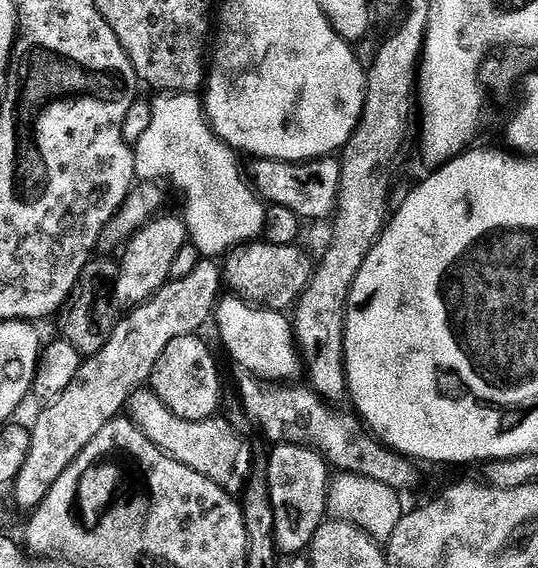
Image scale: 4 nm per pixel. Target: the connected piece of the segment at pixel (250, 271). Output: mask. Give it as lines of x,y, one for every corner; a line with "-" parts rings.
265,239
238,245
223,258
222,281
241,301
247,301
261,309
288,311
310,283
314,272
314,257
299,244
275,246

